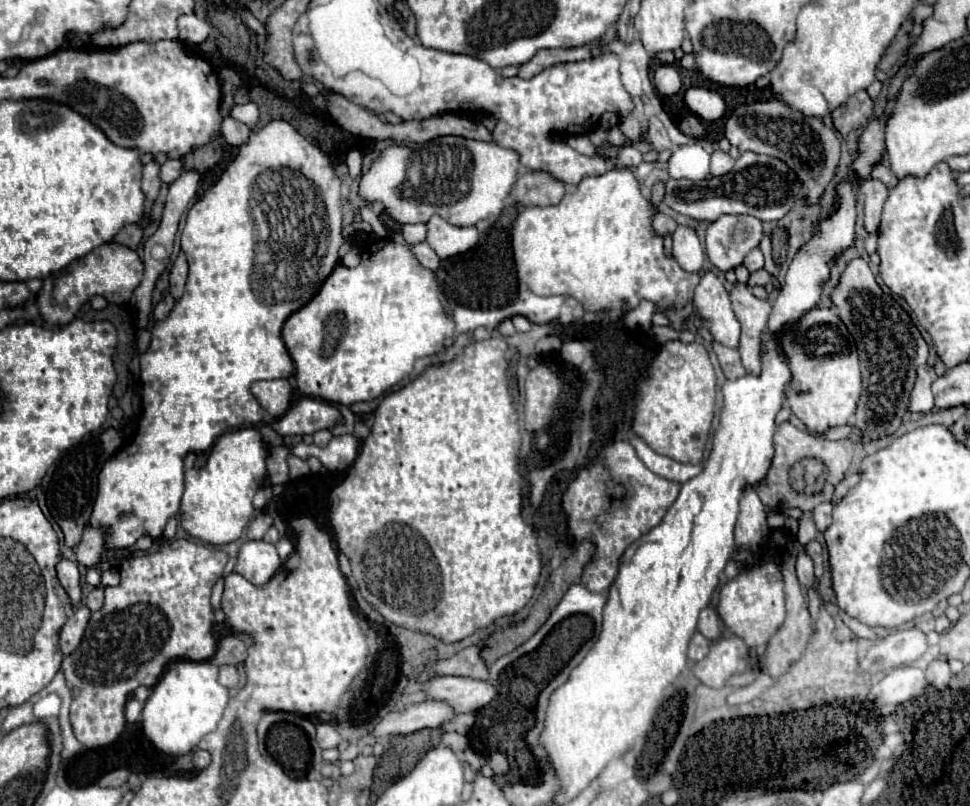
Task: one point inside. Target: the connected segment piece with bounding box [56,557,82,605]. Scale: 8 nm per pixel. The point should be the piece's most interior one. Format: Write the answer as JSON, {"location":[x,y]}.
{"location":[67,571]}

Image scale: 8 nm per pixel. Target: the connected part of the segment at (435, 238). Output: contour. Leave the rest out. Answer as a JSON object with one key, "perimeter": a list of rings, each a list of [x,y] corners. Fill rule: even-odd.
{"perimeter":[[[438,215],[430,217],[430,221],[426,225],[428,225],[426,243],[442,259],[470,251],[480,239],[480,231],[476,227],[456,227]]]}

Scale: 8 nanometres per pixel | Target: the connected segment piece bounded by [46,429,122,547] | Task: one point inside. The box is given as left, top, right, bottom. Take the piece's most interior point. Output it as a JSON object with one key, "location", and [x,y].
{"location":[71,494]}

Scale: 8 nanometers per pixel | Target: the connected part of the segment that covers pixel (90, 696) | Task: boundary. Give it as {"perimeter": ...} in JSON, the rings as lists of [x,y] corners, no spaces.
{"perimeter":[[[176,539],[160,549],[150,551],[148,555],[122,561],[122,565],[118,567],[118,573],[122,577],[120,585],[106,587],[104,607],[92,613],[80,647],[72,655],[64,657],[62,671],[74,695],[70,721],[76,739],[86,749],[98,749],[118,741],[126,725],[126,721],[118,721],[118,717],[124,717],[128,697],[138,687],[154,687],[158,677],[162,675],[162,669],[166,669],[170,661],[176,661],[178,657],[190,657],[190,661],[208,661],[214,657],[218,641],[212,631],[214,609],[210,603],[210,595],[226,563],[228,553],[224,553],[222,549],[206,547],[202,543],[194,543],[190,539]]]}

